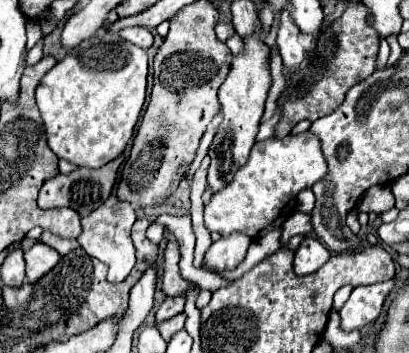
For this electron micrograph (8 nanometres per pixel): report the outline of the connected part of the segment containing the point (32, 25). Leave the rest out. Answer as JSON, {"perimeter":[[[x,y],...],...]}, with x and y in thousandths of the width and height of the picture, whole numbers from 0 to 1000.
{"perimeter":[[[66,59],[64,65],[66,122],[64,139],[73,142],[105,108],[100,76],[93,59]]]}

